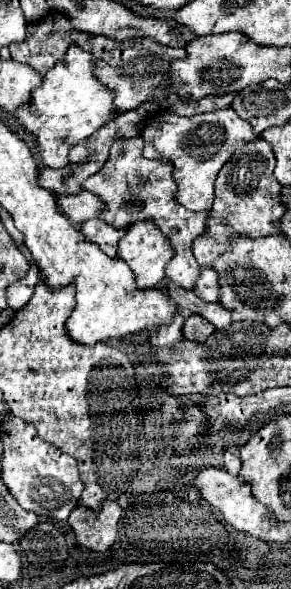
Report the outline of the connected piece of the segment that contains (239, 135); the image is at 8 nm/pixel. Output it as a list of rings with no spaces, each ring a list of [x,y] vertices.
[[[216,109],[208,113],[196,113],[182,117],[176,113],[152,113],[142,123],[144,137],[144,157],[146,159],[168,159],[174,165],[174,179],[178,183],[176,199],[190,211],[206,211],[214,203],[214,181],[222,165],[230,159],[238,147],[250,143],[250,139],[260,139],[254,135],[250,123],[238,117],[238,113],[228,109]]]

